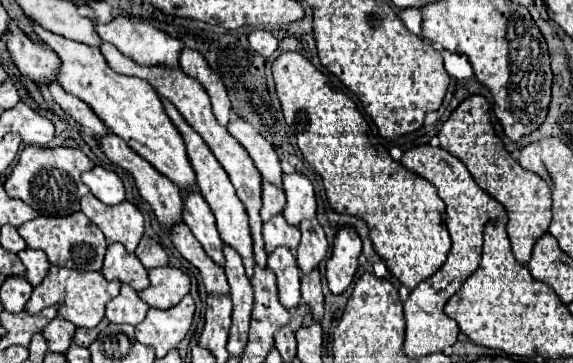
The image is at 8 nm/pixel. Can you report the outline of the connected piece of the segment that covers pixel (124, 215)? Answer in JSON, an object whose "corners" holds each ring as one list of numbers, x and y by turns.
{"corners":[[93,194,81,198,81,212,105,234,107,242,119,242,129,254,135,252,143,236,143,216,131,202,121,202,117,206,105,206]]}

